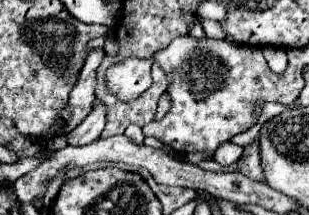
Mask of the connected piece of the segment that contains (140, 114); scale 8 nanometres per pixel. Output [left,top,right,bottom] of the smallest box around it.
[95,63,169,137]

